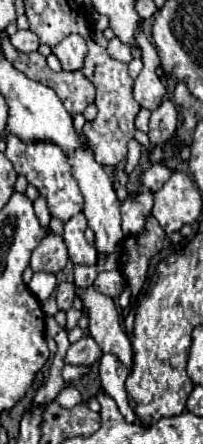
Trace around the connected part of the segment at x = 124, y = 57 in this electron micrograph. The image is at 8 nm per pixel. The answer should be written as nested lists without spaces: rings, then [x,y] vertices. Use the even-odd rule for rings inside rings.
[[[113,38],[113,40],[109,40],[107,52],[109,52],[109,56],[111,56],[111,58],[115,58],[115,60],[121,60],[121,62],[127,62],[127,64],[133,60],[133,58],[131,58],[131,48],[129,48],[127,44],[119,42],[119,38]]]

